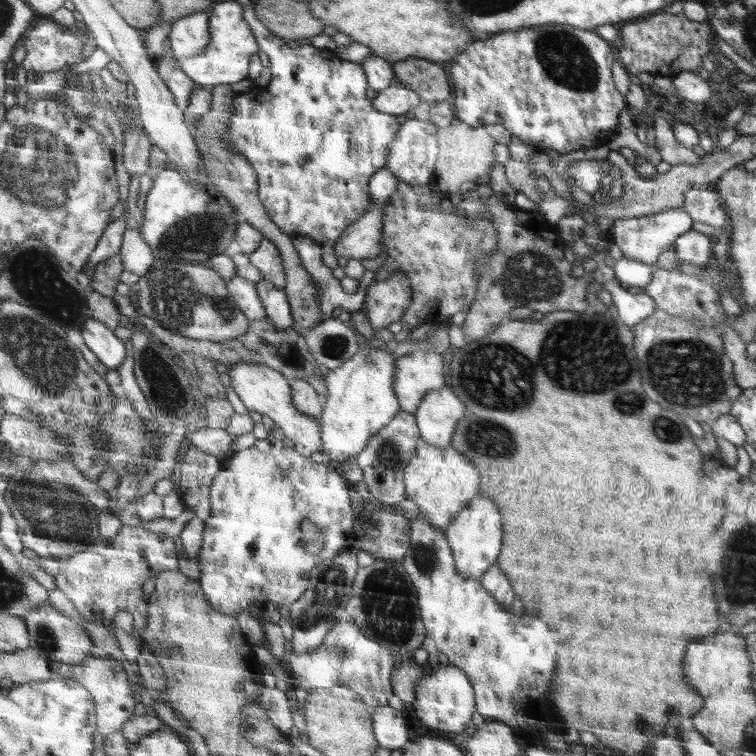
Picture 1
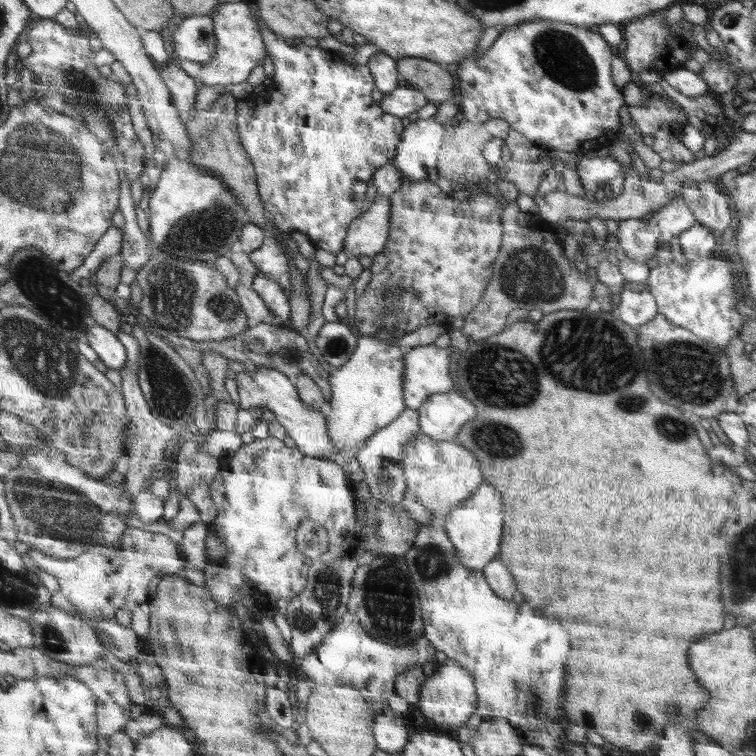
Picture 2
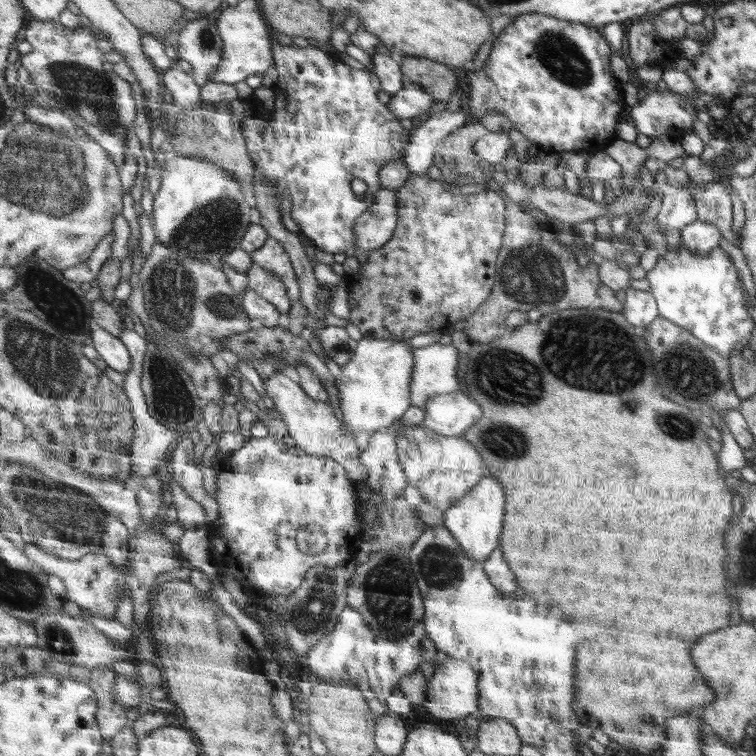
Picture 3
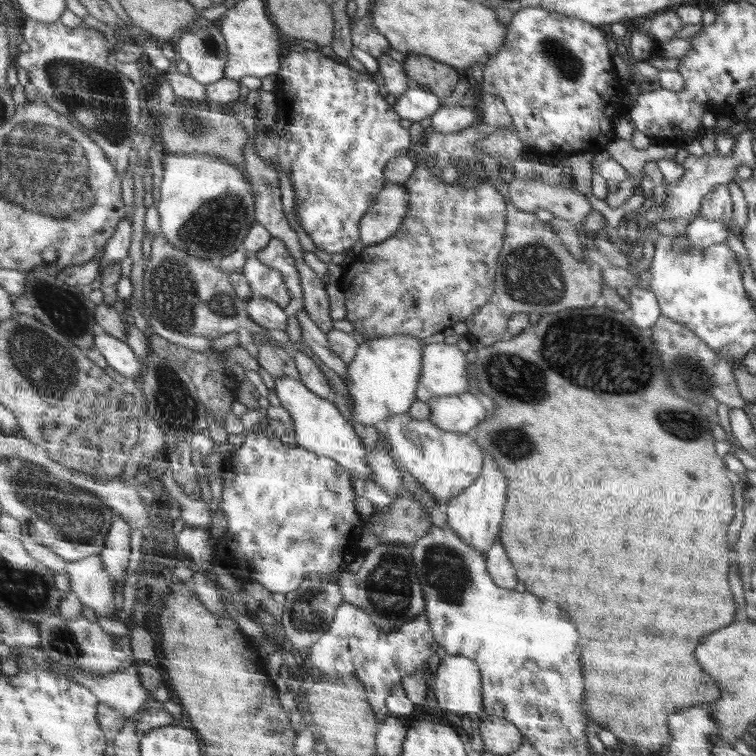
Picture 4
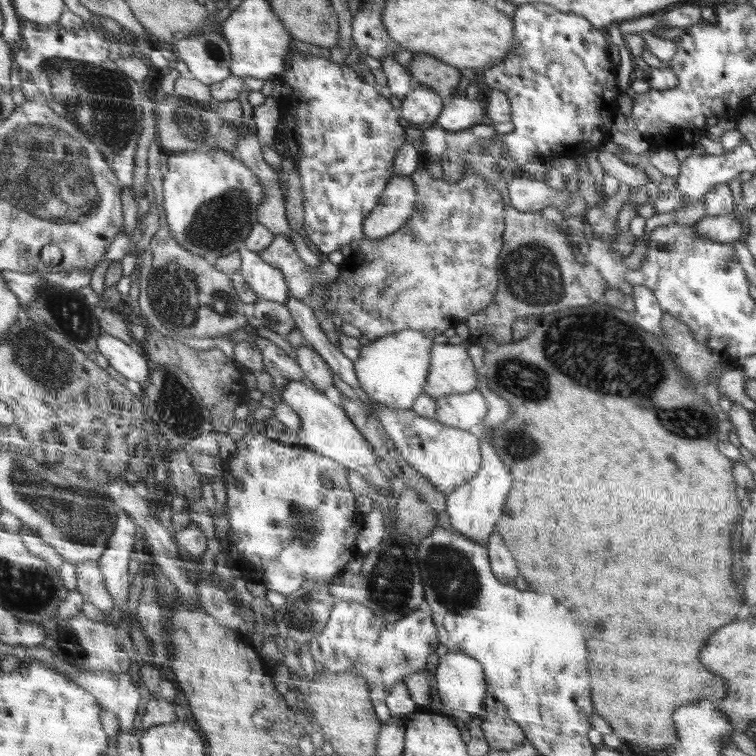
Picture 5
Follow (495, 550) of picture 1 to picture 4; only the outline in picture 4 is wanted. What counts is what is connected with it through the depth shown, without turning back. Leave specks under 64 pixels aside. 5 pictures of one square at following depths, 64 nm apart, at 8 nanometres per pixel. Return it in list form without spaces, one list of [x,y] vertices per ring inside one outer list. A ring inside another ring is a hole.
[[[484,454],[484,469],[481,476],[443,507],[447,511],[448,526],[464,542],[484,554],[488,553],[498,538],[498,530],[500,530],[500,522],[502,522],[502,508],[506,504],[508,482],[498,468],[500,466],[496,464],[495,459],[489,454]]]

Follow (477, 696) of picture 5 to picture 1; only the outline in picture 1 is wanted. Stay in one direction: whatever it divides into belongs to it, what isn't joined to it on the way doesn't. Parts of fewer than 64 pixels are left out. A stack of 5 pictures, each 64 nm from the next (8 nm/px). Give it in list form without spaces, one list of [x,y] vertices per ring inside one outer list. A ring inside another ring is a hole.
[[[452,664],[440,665],[433,674],[424,675],[415,684],[416,700],[414,710],[416,718],[428,727],[428,734],[434,736],[455,736],[466,728],[472,720],[474,710],[473,683],[464,670]]]

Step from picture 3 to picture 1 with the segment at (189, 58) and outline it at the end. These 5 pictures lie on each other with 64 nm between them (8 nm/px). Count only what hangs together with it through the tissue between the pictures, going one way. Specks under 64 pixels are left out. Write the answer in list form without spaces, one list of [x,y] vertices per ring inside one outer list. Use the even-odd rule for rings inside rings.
[[[200,11],[174,23],[169,36],[169,49],[177,58],[198,56],[208,51],[208,45],[211,43],[210,19],[210,11]]]

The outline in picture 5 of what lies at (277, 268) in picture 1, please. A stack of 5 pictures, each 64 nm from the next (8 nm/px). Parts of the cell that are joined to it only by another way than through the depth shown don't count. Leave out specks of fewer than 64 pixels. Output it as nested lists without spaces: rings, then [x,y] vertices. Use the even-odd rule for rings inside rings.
[[[275,236],[269,248],[261,250],[259,255],[264,262],[282,272],[289,296],[302,301],[307,300],[312,287],[326,287],[341,270],[339,265],[331,261],[322,262],[320,267],[309,267],[298,256],[290,238],[285,240],[281,236]]]

